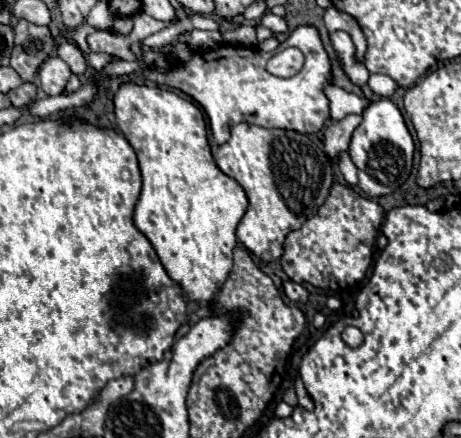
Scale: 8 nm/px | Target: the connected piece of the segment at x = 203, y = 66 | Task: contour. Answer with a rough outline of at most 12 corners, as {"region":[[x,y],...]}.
{"region":[[314,26],[280,46],[306,64],[266,70],[272,52],[224,44],[144,76],[192,96],[216,144],[240,124],[318,132],[332,64]]}

